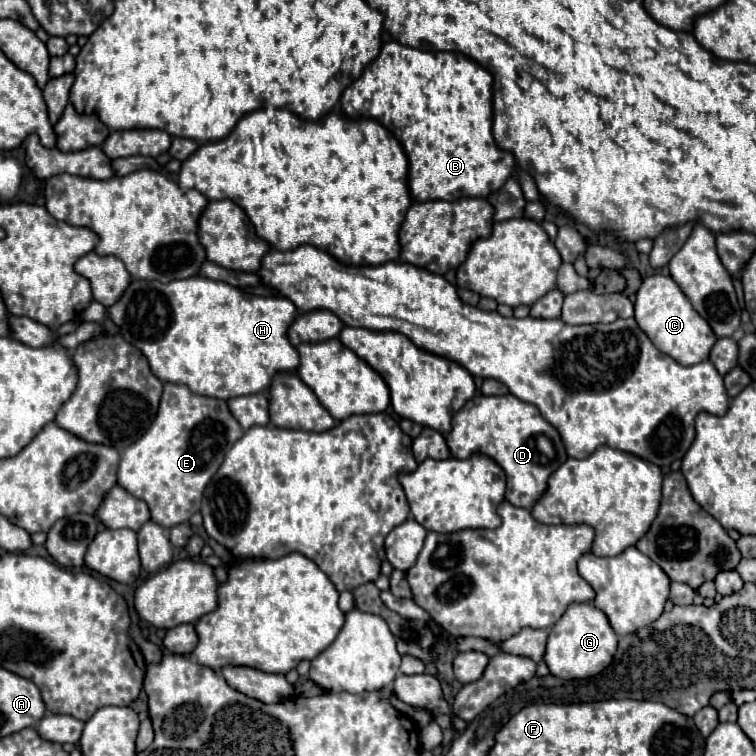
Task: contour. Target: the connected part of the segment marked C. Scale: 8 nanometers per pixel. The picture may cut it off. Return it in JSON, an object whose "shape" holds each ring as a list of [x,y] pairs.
{"shape":[[[670,275],[646,277],[636,293],[634,311],[640,329],[648,335],[658,351],[670,355],[680,365],[696,365],[708,361],[712,343],[716,343],[718,337],[714,335],[708,321],[694,311],[692,303]]]}

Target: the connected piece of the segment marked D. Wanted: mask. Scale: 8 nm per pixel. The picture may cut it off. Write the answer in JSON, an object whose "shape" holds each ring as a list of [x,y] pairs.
{"shape":[[[474,395],[454,417],[452,431],[446,435],[452,457],[466,459],[472,451],[484,451],[506,473],[506,501],[514,507],[530,509],[544,493],[548,477],[568,459],[558,431],[540,415],[538,407],[514,395]]]}

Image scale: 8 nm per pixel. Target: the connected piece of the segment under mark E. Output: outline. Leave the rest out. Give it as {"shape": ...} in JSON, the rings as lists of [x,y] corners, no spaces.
{"shape":[[[166,383],[154,423],[136,443],[126,447],[120,455],[118,485],[126,489],[130,495],[134,495],[136,499],[142,499],[150,509],[150,519],[160,527],[170,529],[174,525],[180,525],[200,511],[200,499],[208,481],[224,461],[228,447],[232,447],[232,443],[236,443],[236,439],[240,439],[242,433],[244,431],[228,411],[226,401],[222,401],[220,405],[220,399],[194,395],[186,385]]]}

